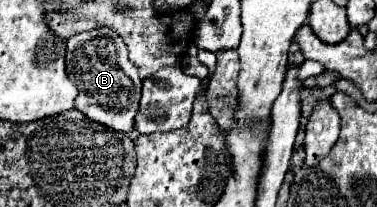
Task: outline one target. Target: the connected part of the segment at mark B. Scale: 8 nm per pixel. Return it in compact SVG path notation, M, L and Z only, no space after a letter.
M109 28L77 34L67 40L65 64L71 82L79 88L75 108L93 122L99 122L115 132L129 134L135 126L135 116L139 110L141 80L135 66L127 58L125 42Z

